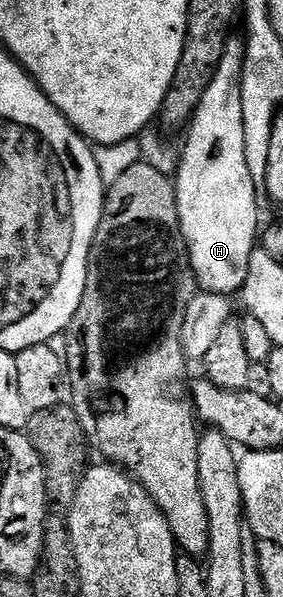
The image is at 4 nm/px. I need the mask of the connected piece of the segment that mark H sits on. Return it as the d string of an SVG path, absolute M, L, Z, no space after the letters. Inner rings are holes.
M228 37L225 44L225 52L221 52L221 60L215 69L213 80L209 80L209 88L205 88L201 104L195 113L191 115L189 129L187 134L187 143L183 146L183 154L177 158L177 173L174 175L175 195L177 196L177 212L181 220L181 232L183 239L187 241L187 254L191 258L191 267L195 273L196 283L208 294L226 294L228 296L242 291L243 284L247 279L249 272L249 260L254 256L257 249L257 239L261 234L261 225L259 226L259 194L260 191L253 184L253 176L249 172L249 160L245 160L245 112L243 111L243 69L245 68L245 56L247 55L247 44L242 37Z

